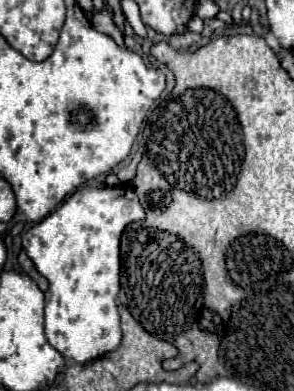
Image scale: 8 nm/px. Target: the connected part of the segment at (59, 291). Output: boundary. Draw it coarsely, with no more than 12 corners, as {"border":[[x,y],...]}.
{"border":[[83,186],[25,236],[45,336],[77,364],[121,344],[133,186]]}

